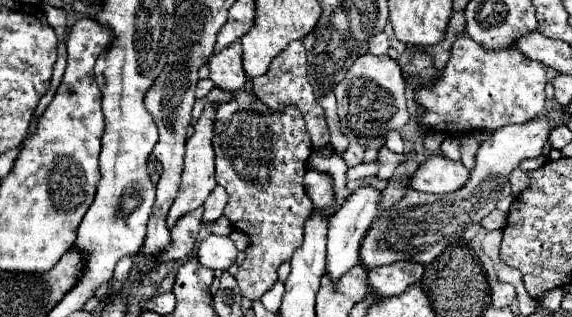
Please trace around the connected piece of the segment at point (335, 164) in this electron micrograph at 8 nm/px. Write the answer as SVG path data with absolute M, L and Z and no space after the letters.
M312 152L310 160L308 160L308 168L320 170L320 172L328 172L333 177L334 192L337 196L337 207L341 207L351 191L346 186L346 173L348 166L338 154L330 156L330 158L322 158L316 152Z

